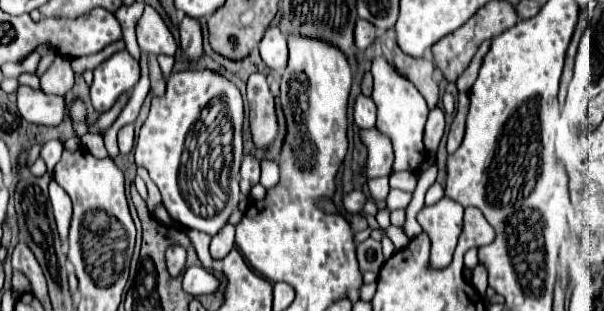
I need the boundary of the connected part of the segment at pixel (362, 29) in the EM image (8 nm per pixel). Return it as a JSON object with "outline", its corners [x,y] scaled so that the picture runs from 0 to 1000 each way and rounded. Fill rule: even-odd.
{"outline":[[[593,61],[589,100],[586,100],[586,145],[593,164],[603,164],[609,145],[616,145],[616,132],[623,125],[623,87],[609,68]]]}

